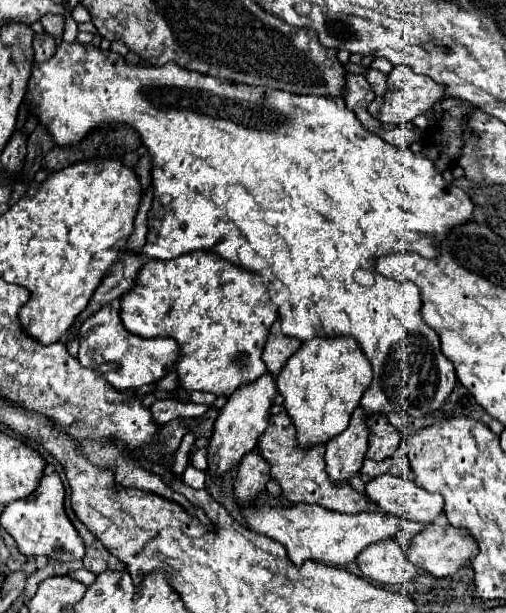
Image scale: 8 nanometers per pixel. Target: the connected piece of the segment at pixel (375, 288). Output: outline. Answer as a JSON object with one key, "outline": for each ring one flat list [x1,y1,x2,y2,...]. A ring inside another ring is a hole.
{"outline":[[62,41,56,47,56,53,52,55,52,59,42,61,42,63,36,63,36,61,32,63,32,75,30,75,30,83,28,83,24,101,28,103,30,113,46,127,46,131,52,135,58,147,80,143,98,125,128,123,140,133,140,141,146,145,150,153,150,163,152,163,152,189,154,189,154,199,156,199,152,201,152,209,154,211,158,207,166,209,160,221,154,217,148,217,148,233,146,233,146,245,142,247,142,257,172,259,172,257,180,257,196,249,210,249,218,257,234,265,240,265,246,271,254,271,270,285,268,297,274,305,278,305,278,317,280,317,280,327,284,335,294,337,302,343,310,339,318,339,318,337,354,337,374,369,374,379,360,399,360,407,366,413,392,413,394,411,394,413,400,413,402,417,426,417,438,411,446,403,446,399,450,397,456,385,456,373,454,373,454,365,440,351,440,339,436,331,430,329,420,315,418,287,408,281,400,283,400,281,382,277,374,269,376,257,398,253,398,251,400,253,416,251,422,257,434,259,438,255,436,241,442,241,444,235,458,223,466,223,472,219,474,205,470,197,462,189,446,183,444,177,434,169,434,163,430,159,426,159,420,153,412,153,410,149,394,147,386,143,384,139,380,139,376,133,370,133,358,121,358,117,346,107,342,97,294,95,294,93,276,91,270,87,252,87,252,85,230,83,230,81,222,81,210,75,182,69,176,63,166,63,162,67,130,65,124,61,122,55,114,51,102,51,94,45,82,45,78,41,72,41,72,43],[162,195,170,195,172,201,168,205,162,205,160,203]]}

